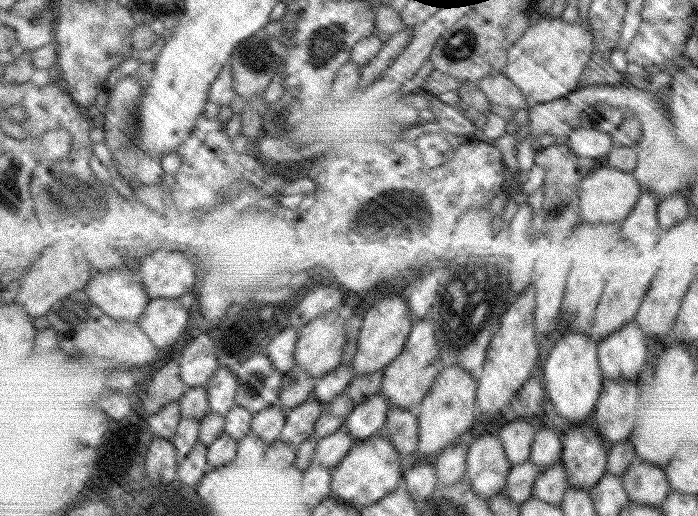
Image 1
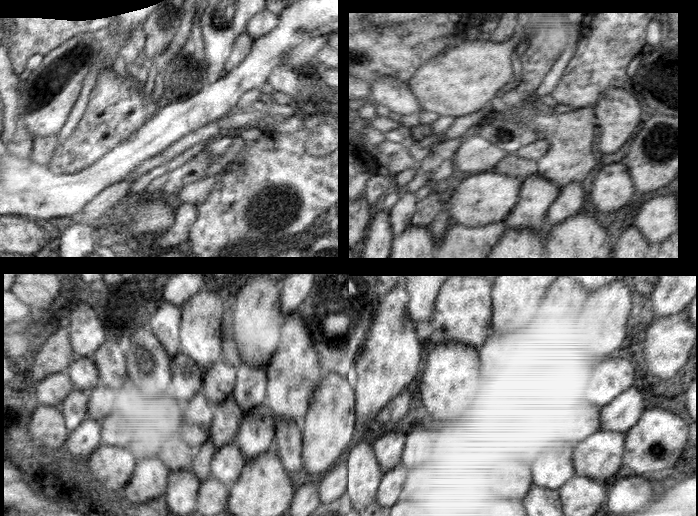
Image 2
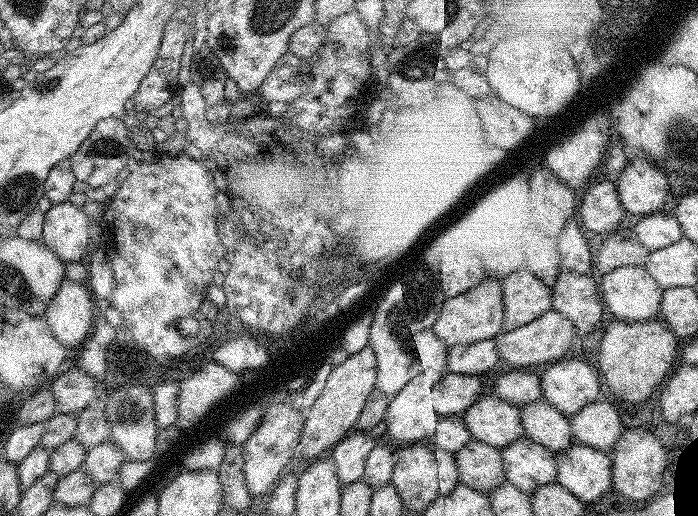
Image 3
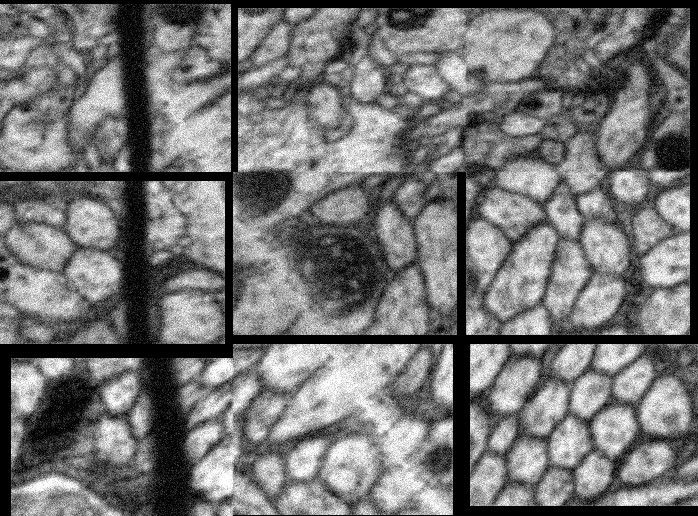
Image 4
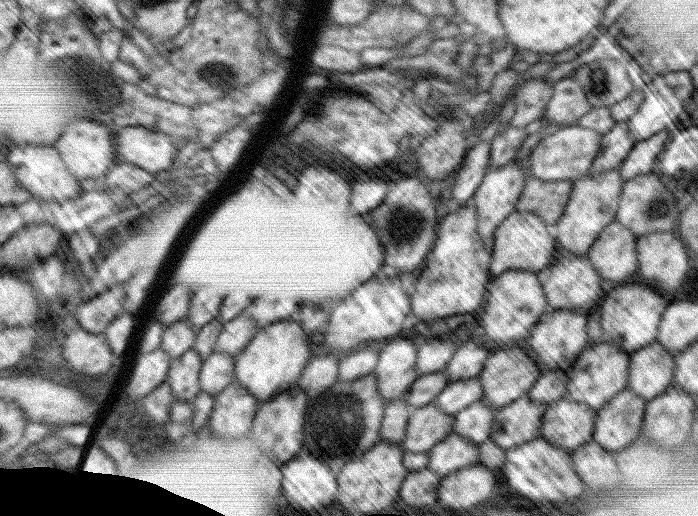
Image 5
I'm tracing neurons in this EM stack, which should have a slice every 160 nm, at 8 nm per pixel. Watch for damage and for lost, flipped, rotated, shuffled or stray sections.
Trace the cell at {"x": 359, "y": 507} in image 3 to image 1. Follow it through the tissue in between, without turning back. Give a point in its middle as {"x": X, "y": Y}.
{"x": 520, "y": 480}

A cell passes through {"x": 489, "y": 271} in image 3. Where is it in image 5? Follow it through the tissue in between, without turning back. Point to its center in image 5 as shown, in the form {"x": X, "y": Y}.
{"x": 546, "y": 199}

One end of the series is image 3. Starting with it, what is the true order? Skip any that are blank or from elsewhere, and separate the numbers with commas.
3, 4, 1, 2, 5

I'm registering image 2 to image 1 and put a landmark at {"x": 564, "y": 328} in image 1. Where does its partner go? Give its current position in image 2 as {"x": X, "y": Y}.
{"x": 445, "y": 349}

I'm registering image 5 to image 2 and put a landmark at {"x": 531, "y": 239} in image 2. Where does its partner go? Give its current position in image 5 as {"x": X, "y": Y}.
{"x": 604, "y": 205}

